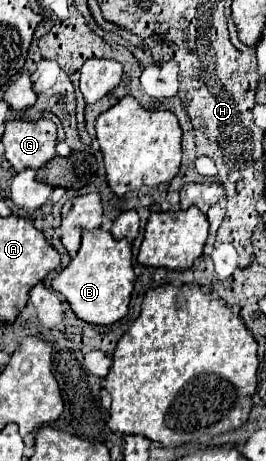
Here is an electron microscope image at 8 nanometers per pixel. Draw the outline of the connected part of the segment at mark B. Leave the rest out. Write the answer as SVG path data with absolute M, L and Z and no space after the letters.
M85 231L75 259L53 279L53 289L71 305L73 313L93 325L111 325L129 311L129 299L135 285L133 253L129 241L117 241L109 231Z

